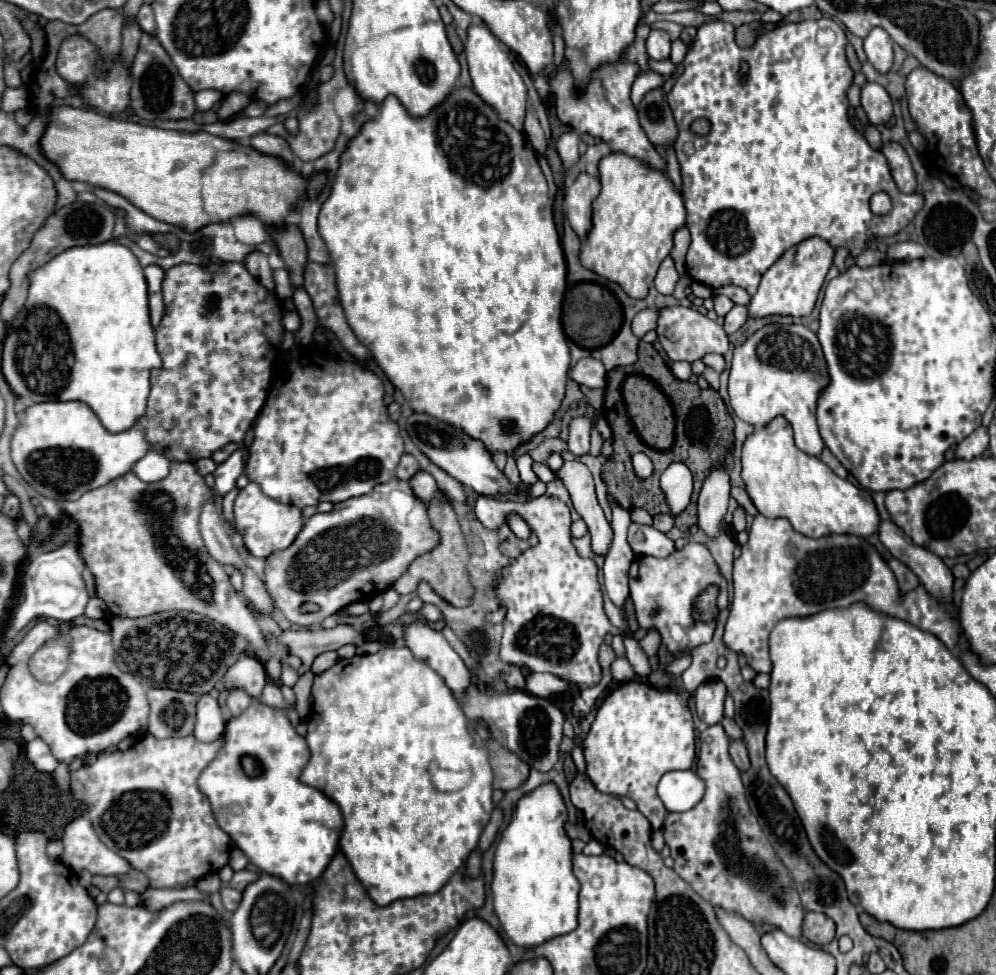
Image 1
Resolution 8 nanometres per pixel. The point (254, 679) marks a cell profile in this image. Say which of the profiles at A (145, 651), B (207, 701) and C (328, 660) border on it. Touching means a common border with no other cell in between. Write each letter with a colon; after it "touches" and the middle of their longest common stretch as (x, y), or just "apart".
A: touches (232, 665)
B: touches (218, 702)
C: apart

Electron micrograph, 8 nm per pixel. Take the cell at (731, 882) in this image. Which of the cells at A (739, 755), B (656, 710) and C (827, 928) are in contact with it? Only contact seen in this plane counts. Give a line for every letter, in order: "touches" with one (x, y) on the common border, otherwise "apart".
A: touches (732, 758)
B: touches (696, 749)
C: touches (801, 924)

